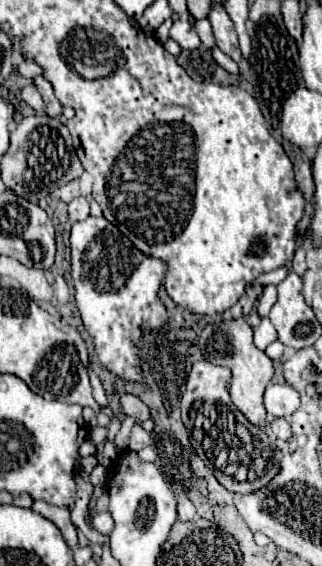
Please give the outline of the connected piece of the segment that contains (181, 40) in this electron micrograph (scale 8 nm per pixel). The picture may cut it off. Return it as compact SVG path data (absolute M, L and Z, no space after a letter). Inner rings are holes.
M181 19L173 21L171 39L175 39L181 45L181 49L199 49L201 47L199 35L195 33L195 29L189 21L181 21Z

